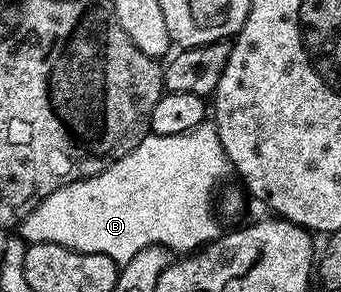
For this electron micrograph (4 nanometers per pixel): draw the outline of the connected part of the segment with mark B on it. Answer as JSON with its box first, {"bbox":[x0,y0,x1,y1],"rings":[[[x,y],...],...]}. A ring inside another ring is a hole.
{"bbox":[20,121,228,264],"rings":[[[213,121],[202,122],[186,134],[176,136],[149,133],[128,156],[116,160],[104,172],[61,186],[55,194],[43,198],[22,222],[20,234],[30,244],[51,242],[85,254],[106,254],[119,264],[132,260],[136,252],[149,246],[164,246],[171,252],[194,252],[219,237],[220,229],[210,205],[216,202],[214,186],[223,185],[226,170],[228,174],[226,153]]]}

